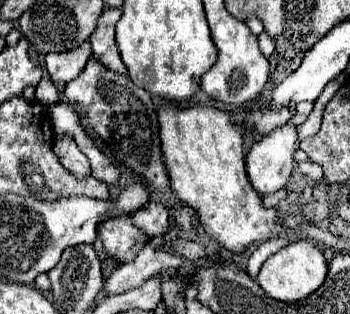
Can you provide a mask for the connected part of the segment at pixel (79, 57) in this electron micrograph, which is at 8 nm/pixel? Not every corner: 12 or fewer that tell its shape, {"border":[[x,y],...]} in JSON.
{"border":[[87,41],[67,53],[47,53],[45,67],[53,83],[81,75],[89,57]]}

